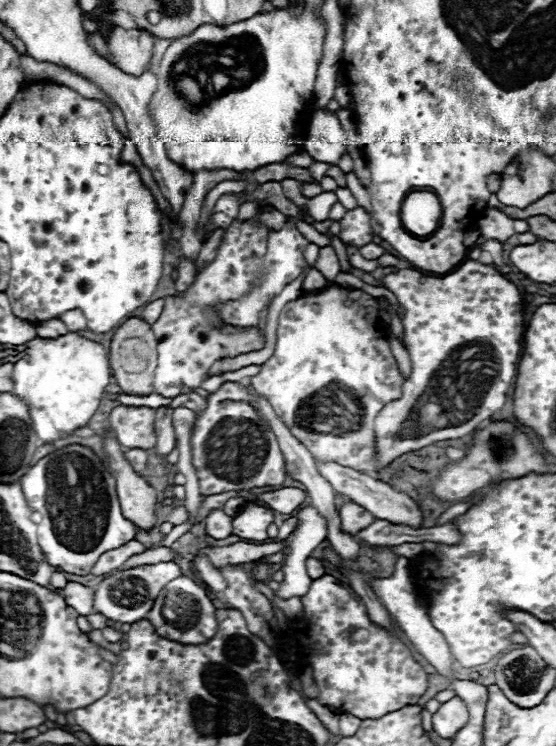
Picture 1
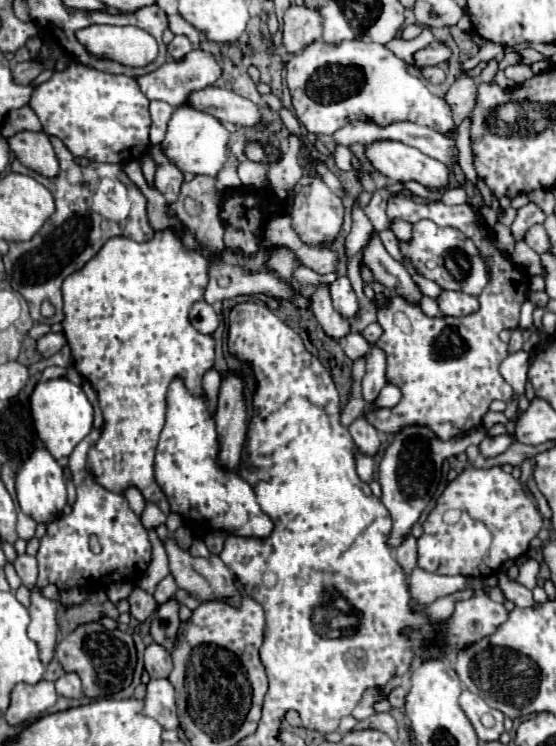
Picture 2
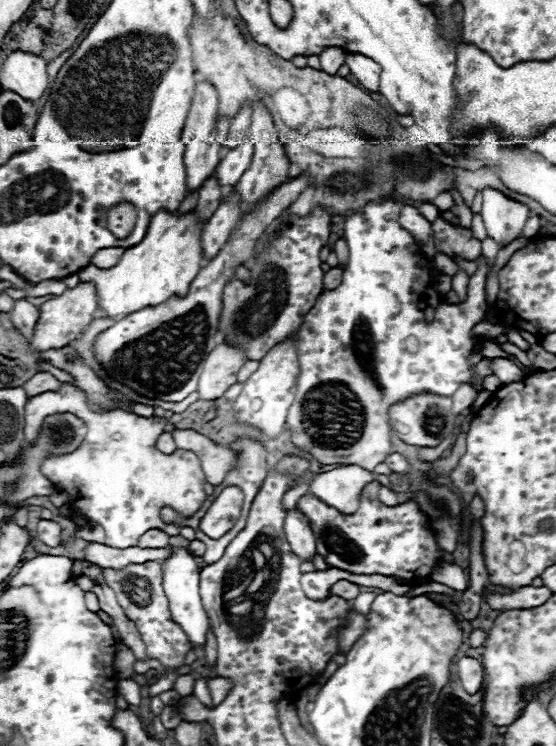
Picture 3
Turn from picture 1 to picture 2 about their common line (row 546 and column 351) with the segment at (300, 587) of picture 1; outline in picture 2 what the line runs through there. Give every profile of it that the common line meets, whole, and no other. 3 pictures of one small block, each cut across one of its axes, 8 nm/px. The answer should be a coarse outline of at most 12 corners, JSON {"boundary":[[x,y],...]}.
{"boundary":[[346,276],[330,284],[334,308],[352,318],[358,298]]}

